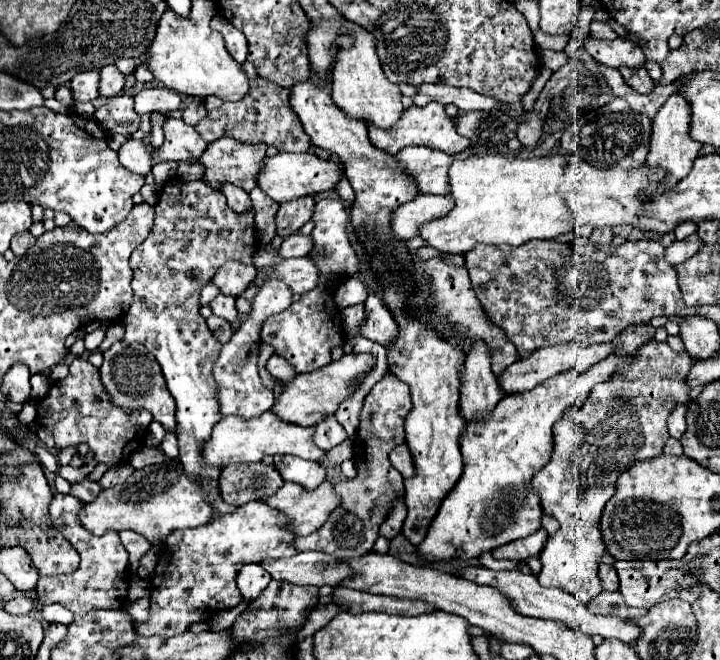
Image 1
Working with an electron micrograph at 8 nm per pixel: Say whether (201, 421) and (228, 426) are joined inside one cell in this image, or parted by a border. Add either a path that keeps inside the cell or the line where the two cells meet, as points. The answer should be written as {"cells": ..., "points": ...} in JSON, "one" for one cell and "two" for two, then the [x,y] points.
{"cells":"two","points":[[222,416],[222,419],[213,427],[210,438],[202,446],[203,463],[216,468],[222,468]]}

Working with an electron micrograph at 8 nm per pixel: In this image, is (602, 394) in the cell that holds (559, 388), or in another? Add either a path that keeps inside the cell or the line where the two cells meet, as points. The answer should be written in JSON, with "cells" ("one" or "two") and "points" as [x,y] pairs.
{"cells":"two","points":[[563,417],[568,408],[584,405],[595,385],[604,384],[605,381],[612,380],[612,376],[618,372]]}

